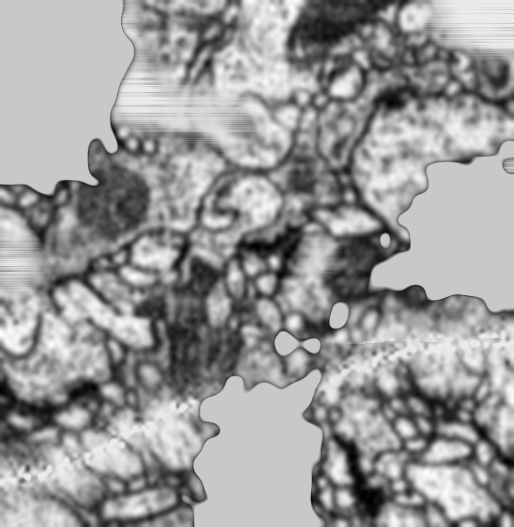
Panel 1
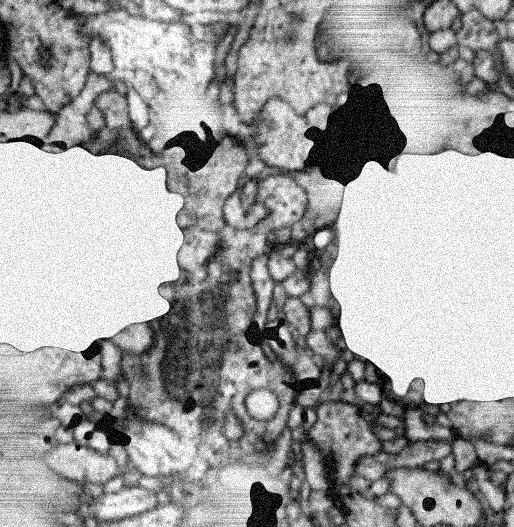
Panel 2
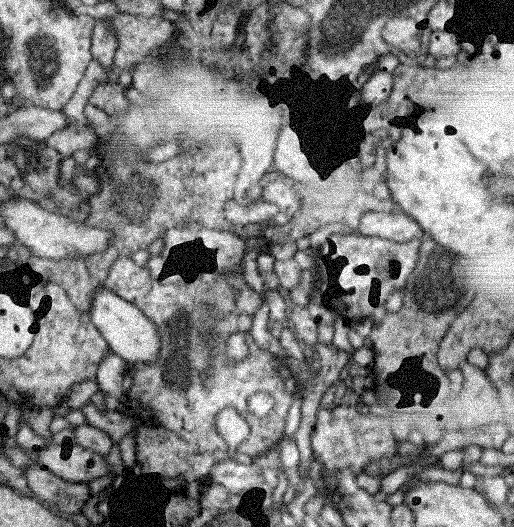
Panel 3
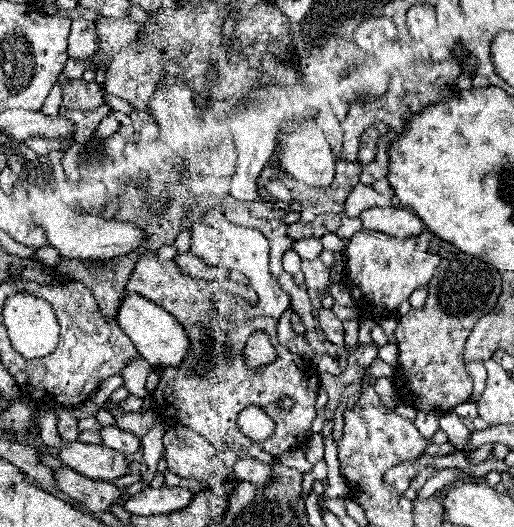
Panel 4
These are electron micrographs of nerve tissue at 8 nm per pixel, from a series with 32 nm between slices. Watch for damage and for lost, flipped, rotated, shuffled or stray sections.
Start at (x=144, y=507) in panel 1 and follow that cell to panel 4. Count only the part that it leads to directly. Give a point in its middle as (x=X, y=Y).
(x=152, y=501)

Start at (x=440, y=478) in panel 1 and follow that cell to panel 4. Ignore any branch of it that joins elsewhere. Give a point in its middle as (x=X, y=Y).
(x=478, y=505)

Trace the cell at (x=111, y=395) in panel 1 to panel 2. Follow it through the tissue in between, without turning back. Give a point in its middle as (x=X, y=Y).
(x=102, y=388)

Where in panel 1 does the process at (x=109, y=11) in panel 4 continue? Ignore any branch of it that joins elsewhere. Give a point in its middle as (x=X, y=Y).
(x=140, y=16)

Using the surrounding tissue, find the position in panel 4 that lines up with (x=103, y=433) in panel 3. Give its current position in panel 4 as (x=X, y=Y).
(x=128, y=431)

